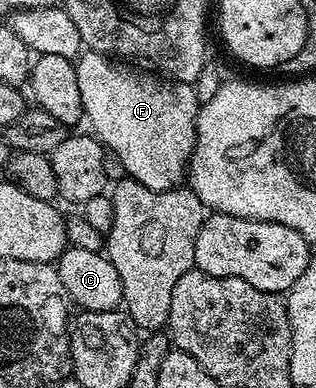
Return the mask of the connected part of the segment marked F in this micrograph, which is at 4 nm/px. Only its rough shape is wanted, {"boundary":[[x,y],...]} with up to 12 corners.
{"boundary":[[92,49],[74,67],[98,141],[144,188],[175,189],[195,87]]}

